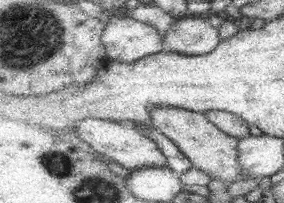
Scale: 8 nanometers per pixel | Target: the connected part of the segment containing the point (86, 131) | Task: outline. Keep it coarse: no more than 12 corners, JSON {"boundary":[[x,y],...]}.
{"boundary":[[101,118],[75,132],[125,168],[161,168],[167,156],[143,127]]}

